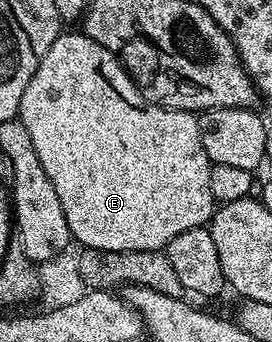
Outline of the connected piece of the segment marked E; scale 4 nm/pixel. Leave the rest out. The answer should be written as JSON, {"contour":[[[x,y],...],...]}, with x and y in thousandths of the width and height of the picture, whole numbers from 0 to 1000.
{"contour":[[[228,94],[173,140],[173,164],[143,175],[143,199],[129,199],[129,222],[99,246],[77,295],[70,351],[99,389],[114,395],[114,421],[129,421],[129,444],[143,444],[143,480],[158,480],[158,503],[173,503],[173,526],[188,526],[202,564],[217,570],[217,596],[232,596],[232,632],[246,632],[246,667],[265,705],[301,708],[301,722],[331,731],[585,731],[603,734],[607,716],[658,678],[688,678],[721,661],[754,661],[783,635],[790,594],[776,573],[776,482],[761,444],[746,444],[746,409],[732,409],[728,336],[691,322],[621,322],[607,310],[577,310],[544,298],[504,266],[504,249],[474,231],[474,216],[441,175],[393,140],[379,140],[349,117],[335,117],[305,94],[254,99]]]}

